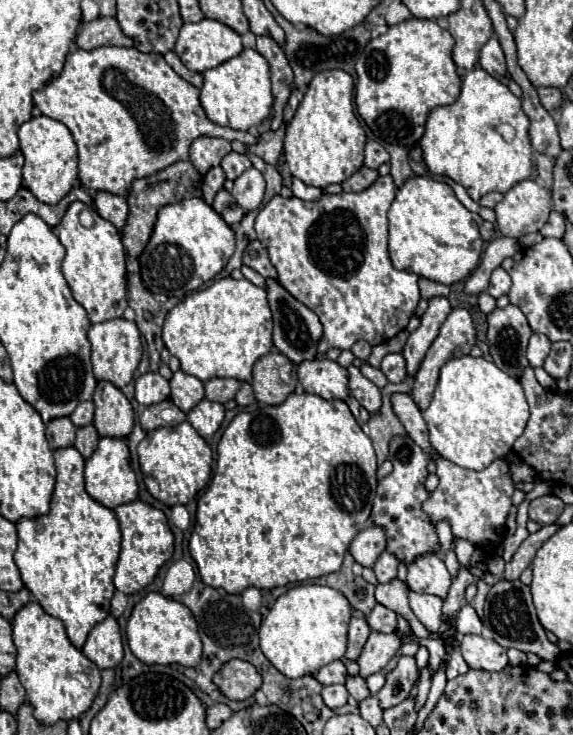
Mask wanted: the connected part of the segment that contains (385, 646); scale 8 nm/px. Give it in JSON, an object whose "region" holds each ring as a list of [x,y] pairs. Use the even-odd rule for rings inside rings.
{"region":[[[371,633],[361,651],[361,657],[357,659],[357,663],[361,667],[359,675],[369,677],[369,675],[381,671],[387,665],[387,661],[397,653],[401,641],[403,639],[399,639],[395,633],[391,633],[391,635]]]}

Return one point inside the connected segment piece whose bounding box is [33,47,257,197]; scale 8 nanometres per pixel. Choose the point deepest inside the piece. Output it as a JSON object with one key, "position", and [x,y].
{"position":[131,115]}

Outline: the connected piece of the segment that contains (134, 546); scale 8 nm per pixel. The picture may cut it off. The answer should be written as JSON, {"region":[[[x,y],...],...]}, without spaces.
{"region":[[[143,501],[119,505],[115,509],[115,515],[119,521],[119,529],[121,529],[121,555],[117,561],[117,571],[115,571],[113,583],[115,583],[117,591],[121,591],[125,595],[133,595],[133,593],[139,593],[141,589],[145,589],[155,579],[161,565],[165,565],[171,559],[173,533],[169,529],[165,513],[149,507]]]}

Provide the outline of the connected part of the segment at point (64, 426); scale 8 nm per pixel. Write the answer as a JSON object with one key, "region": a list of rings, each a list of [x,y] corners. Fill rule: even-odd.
{"region":[[[61,417],[57,421],[49,421],[47,423],[47,441],[49,441],[49,447],[53,451],[71,447],[73,441],[75,441],[75,431],[77,431],[77,427],[67,417]]]}

